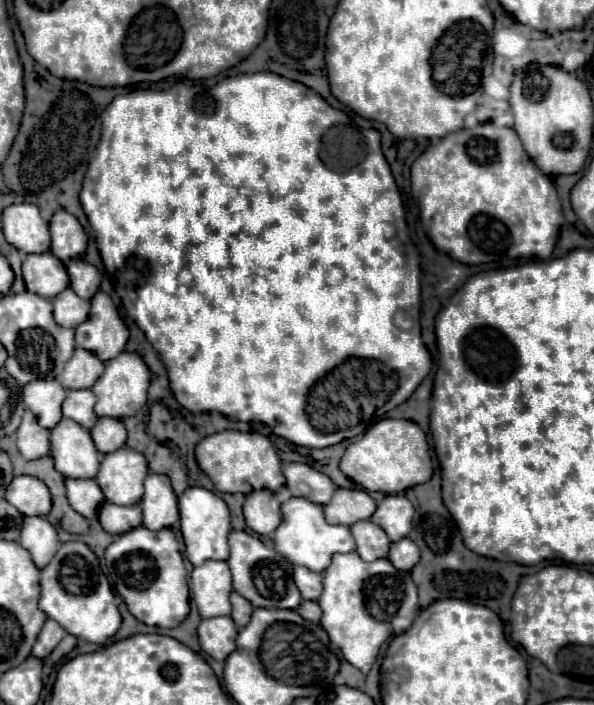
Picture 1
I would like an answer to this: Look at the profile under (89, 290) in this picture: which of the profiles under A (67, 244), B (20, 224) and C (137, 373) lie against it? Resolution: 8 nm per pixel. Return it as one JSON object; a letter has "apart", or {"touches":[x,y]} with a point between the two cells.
{"A":{"touches":[73,258]},"B":"apart","C":"apart"}

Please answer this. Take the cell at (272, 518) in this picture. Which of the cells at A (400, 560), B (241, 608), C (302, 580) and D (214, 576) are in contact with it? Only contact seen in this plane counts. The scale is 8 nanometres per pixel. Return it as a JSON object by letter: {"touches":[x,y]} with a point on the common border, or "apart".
{"A":"apart","B":"apart","C":"apart","D":"apart"}

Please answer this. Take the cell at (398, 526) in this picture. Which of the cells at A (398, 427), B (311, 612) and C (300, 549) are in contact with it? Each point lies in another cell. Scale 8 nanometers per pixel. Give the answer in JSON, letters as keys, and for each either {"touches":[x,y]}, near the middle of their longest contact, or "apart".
{"A":{"touches":[394,493]},"B":"apart","C":"apart"}

